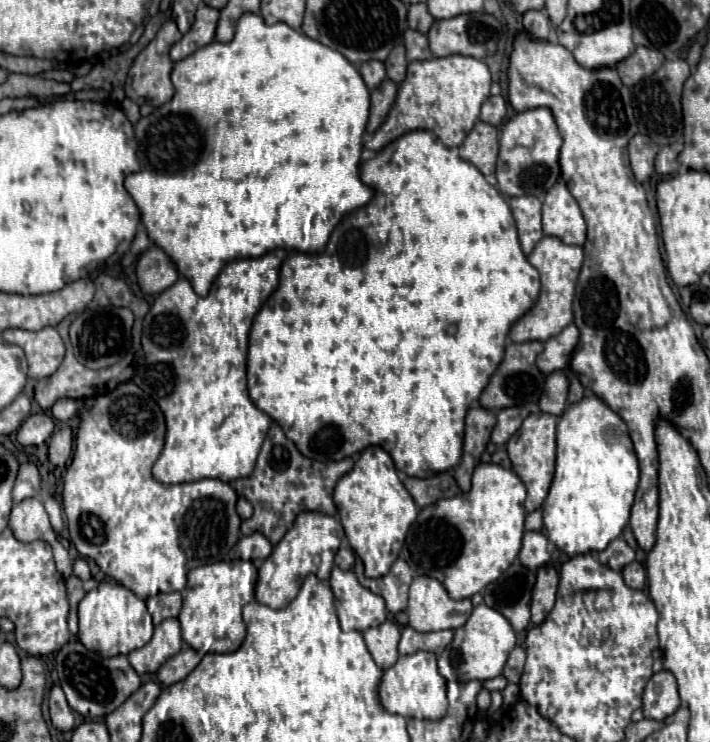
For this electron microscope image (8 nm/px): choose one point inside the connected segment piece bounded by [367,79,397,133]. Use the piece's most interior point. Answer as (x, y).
(382, 97)

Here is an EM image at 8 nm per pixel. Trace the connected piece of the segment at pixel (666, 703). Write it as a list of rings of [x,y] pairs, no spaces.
[[[669,671],[655,673],[643,691],[643,715],[647,719],[665,721],[679,707],[679,693],[675,677]]]

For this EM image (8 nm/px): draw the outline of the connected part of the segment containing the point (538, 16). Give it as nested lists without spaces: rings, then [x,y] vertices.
[[[543,9],[525,11],[523,27],[535,39],[551,39],[551,21],[549,21],[549,15]]]

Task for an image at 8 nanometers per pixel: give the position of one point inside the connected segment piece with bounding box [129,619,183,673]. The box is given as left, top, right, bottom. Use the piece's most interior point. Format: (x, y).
(166, 641)

